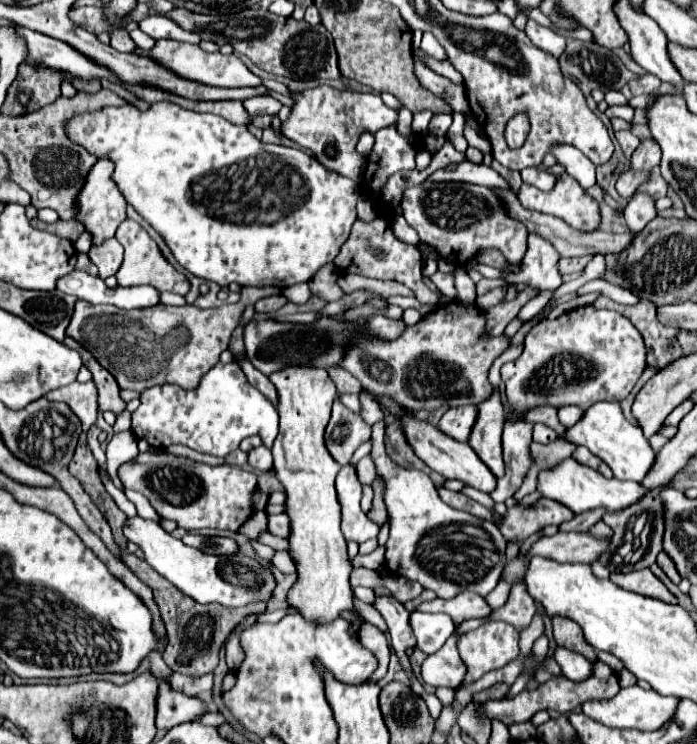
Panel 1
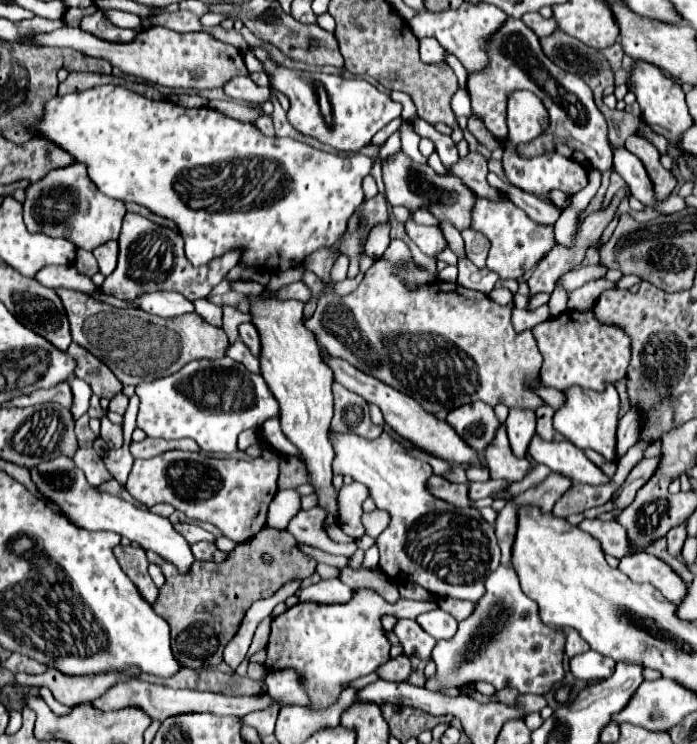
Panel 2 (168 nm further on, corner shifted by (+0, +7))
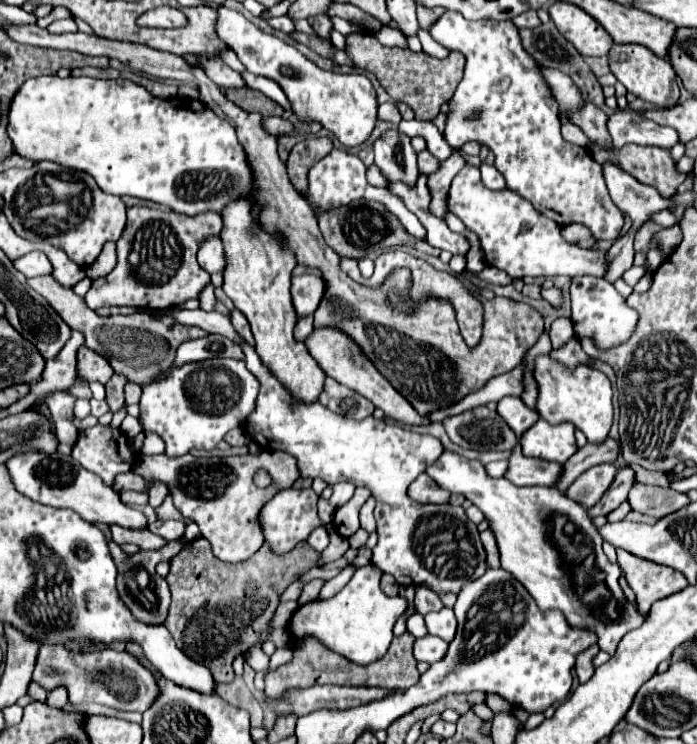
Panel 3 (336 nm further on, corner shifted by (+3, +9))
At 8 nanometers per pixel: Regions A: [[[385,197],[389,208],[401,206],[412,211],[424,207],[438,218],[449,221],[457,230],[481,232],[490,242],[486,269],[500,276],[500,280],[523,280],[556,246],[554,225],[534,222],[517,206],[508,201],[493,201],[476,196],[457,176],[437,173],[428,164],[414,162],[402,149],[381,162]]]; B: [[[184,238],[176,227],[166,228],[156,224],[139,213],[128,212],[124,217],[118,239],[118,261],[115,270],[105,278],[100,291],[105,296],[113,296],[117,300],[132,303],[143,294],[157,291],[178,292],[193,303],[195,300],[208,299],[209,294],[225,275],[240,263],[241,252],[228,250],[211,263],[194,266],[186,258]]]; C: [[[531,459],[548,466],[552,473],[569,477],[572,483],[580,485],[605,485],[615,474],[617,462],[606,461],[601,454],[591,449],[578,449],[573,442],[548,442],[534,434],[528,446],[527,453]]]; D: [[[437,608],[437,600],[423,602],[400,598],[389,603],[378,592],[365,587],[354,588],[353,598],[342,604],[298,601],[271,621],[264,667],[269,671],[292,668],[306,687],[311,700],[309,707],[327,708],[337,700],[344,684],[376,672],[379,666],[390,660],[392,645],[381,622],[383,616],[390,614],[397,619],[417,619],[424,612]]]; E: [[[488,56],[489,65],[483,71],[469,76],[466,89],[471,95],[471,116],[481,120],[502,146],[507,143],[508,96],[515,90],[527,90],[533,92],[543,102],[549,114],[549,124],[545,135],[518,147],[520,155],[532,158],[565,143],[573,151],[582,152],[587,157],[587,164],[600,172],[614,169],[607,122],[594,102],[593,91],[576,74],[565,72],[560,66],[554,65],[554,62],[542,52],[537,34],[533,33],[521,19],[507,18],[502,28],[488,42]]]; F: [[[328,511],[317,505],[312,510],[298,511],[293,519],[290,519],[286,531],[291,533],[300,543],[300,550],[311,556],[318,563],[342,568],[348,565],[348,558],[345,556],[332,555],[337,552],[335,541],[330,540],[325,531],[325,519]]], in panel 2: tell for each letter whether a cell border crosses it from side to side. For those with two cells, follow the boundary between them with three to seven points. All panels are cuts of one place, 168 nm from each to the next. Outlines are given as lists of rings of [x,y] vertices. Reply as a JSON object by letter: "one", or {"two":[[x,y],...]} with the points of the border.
{"A":{"two":[[476,196],[475,204],[470,213],[470,228]]},"B":"one","C":{"two":[[584,451],[596,465],[609,477]]},"D":"one","E":"one","F":{"two":[[300,544],[317,547],[331,554]]}}

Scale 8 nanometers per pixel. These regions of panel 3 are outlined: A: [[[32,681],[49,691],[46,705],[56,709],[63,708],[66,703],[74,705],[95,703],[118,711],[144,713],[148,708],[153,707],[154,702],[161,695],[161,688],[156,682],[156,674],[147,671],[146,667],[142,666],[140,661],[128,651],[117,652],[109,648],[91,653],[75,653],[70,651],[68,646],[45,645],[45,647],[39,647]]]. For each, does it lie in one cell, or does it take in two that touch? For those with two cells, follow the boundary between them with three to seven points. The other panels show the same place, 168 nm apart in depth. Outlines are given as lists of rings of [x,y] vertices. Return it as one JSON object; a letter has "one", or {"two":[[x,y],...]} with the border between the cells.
{"A":{"two":[[49,691],[56,685],[62,684],[67,690],[69,702]]}}

